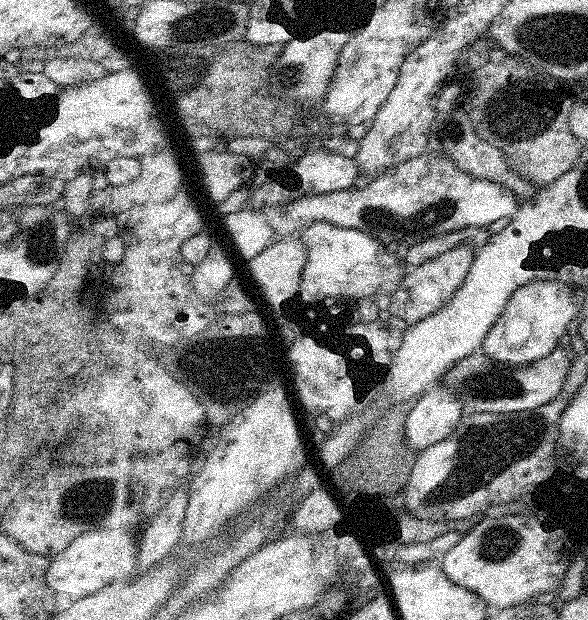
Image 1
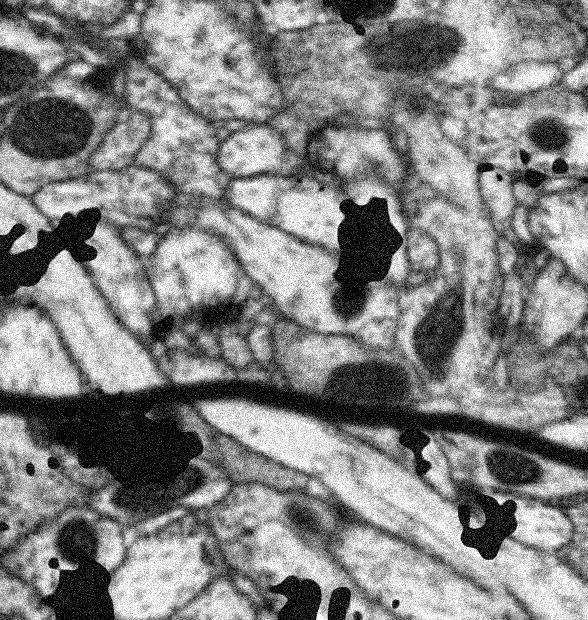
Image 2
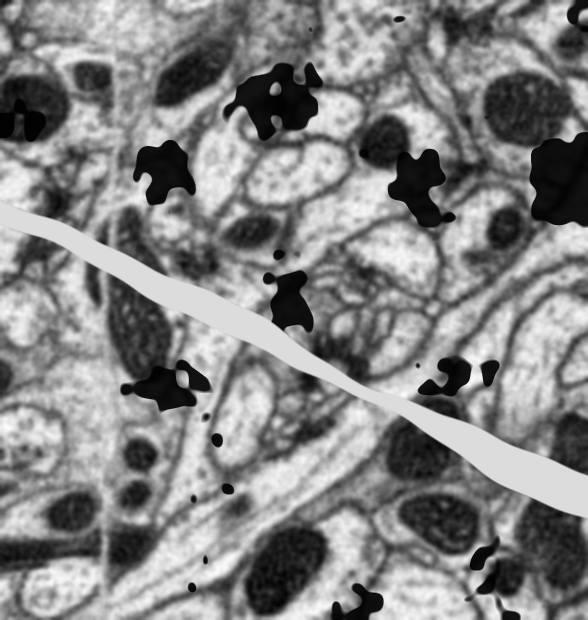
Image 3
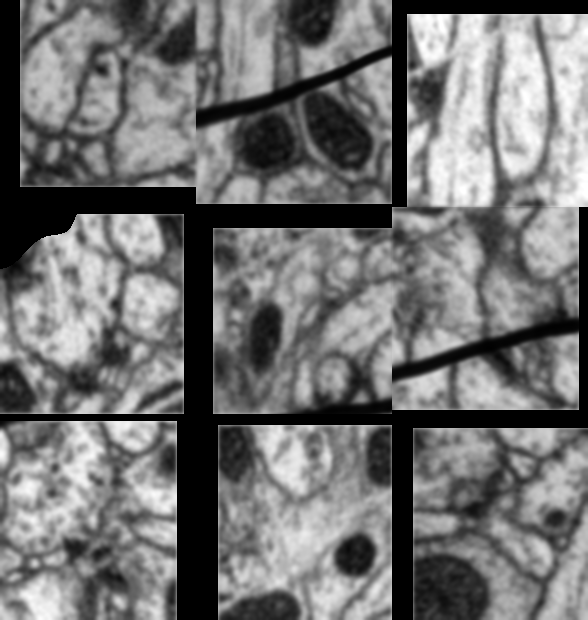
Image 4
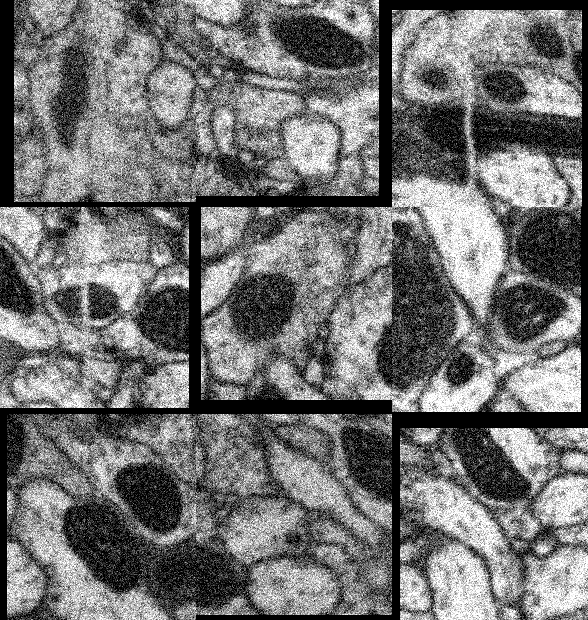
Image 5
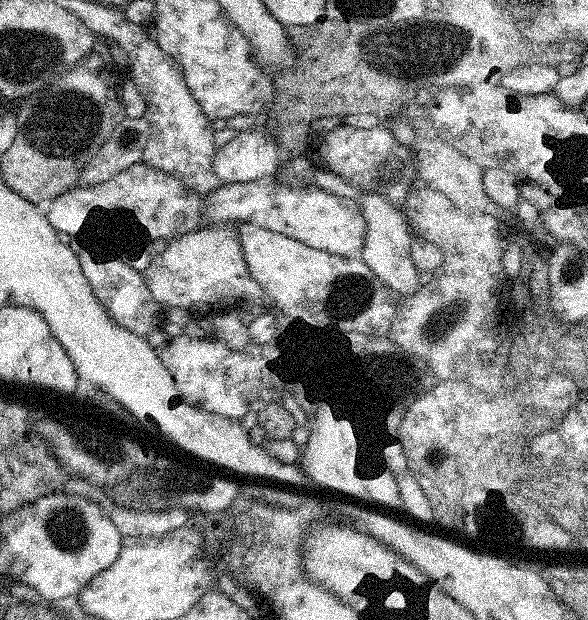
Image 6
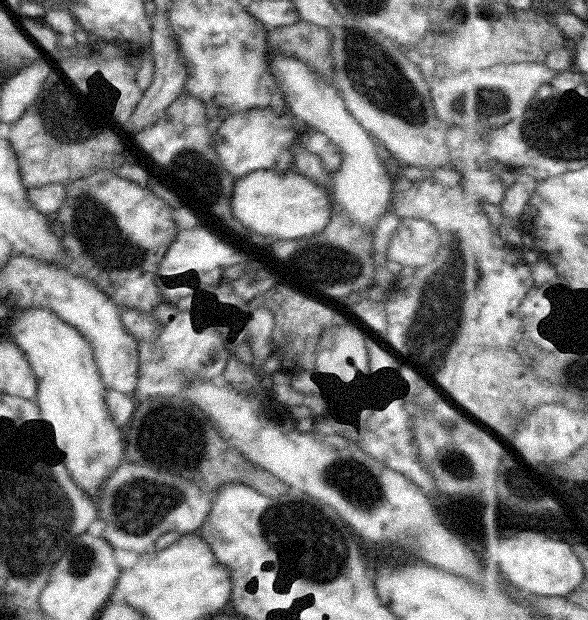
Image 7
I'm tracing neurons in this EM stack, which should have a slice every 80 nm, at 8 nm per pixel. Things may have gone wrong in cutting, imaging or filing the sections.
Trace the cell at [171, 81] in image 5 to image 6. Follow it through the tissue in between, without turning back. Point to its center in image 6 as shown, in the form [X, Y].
[579, 287]

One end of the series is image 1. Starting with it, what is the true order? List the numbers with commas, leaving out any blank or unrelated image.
1, 6, 2, 4, 3, 7, 5

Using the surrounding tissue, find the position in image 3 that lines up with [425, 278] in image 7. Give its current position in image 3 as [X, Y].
[157, 256]

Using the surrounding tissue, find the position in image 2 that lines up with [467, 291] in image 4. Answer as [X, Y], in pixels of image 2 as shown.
[337, 324]

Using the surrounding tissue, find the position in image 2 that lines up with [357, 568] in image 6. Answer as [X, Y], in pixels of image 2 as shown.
[364, 556]

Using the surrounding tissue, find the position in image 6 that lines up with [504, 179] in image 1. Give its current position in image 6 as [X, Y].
[68, 192]

